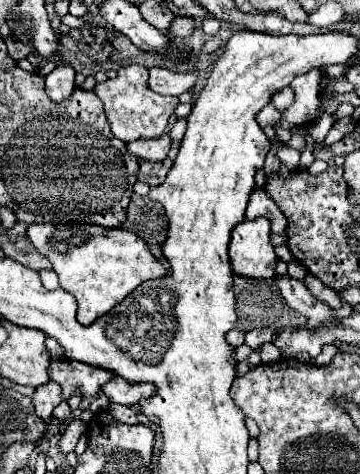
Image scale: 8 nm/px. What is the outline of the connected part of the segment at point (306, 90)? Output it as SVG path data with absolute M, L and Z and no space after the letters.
M317 68L307 74L297 76L291 82L291 90L295 92L295 102L287 110L281 112L281 120L275 124L277 128L291 130L297 126L307 126L323 114L321 78L323 78L323 70Z

